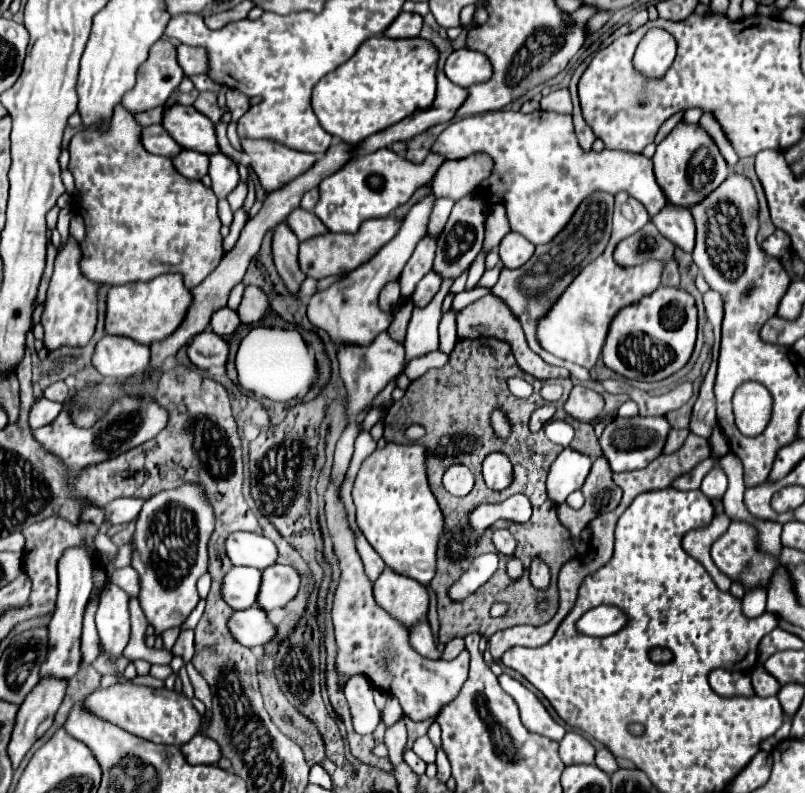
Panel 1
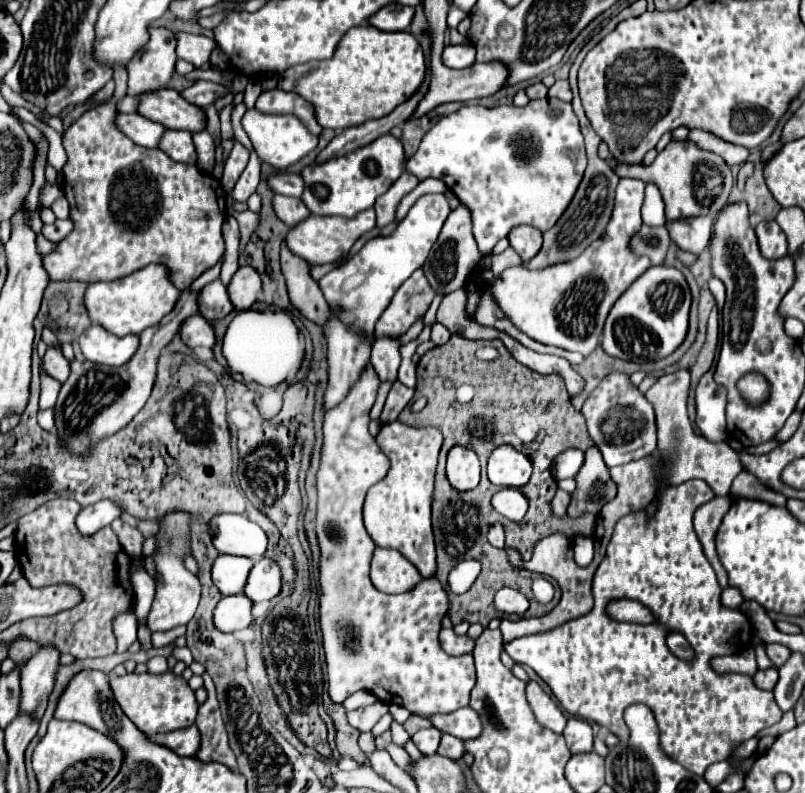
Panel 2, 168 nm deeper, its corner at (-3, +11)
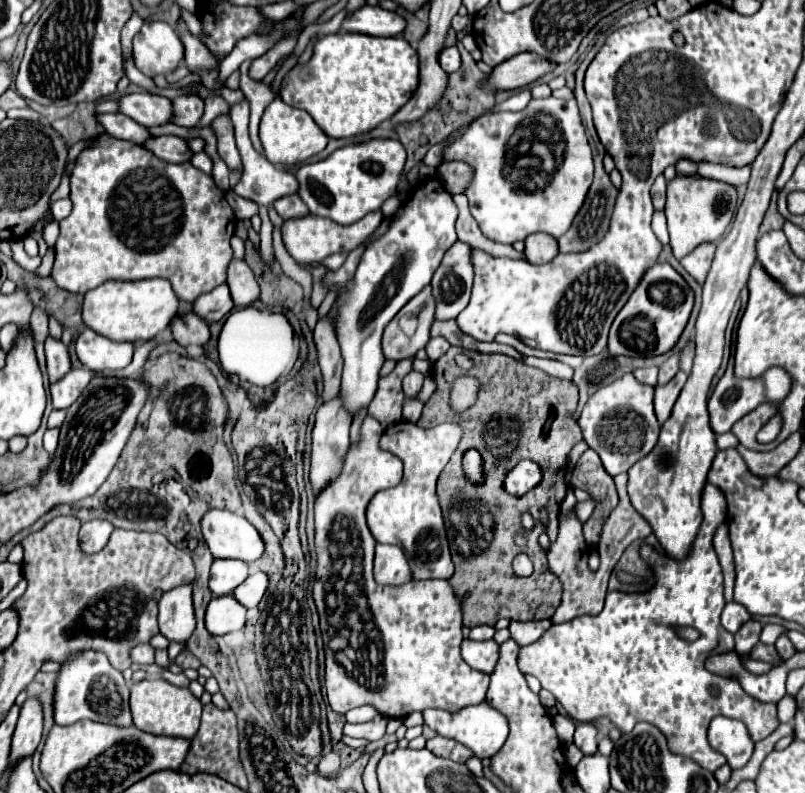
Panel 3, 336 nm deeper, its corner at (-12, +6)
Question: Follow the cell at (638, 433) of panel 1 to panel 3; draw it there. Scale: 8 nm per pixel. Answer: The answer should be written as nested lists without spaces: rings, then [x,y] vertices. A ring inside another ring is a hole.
[[[625,374],[613,384],[597,390],[581,410],[577,424],[581,426],[583,440],[599,454],[603,468],[611,476],[627,472],[639,458],[647,456],[653,450],[661,428],[653,412],[653,388],[637,382],[633,374]]]

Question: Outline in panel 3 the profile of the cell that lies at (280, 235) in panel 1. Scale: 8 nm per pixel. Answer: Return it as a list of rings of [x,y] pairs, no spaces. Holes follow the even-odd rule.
[[[329,316],[317,322],[313,340],[317,346],[317,362],[323,372],[323,402],[329,402],[339,394],[339,382],[343,370],[343,358],[341,358],[337,334],[331,328]]]

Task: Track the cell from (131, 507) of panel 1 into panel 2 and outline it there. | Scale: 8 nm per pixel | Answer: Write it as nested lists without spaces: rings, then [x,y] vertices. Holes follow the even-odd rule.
[[[98,501],[80,511],[78,531],[84,535],[92,535],[98,529],[110,525],[120,515],[122,515],[122,509],[118,509],[118,505],[114,505],[114,501]]]

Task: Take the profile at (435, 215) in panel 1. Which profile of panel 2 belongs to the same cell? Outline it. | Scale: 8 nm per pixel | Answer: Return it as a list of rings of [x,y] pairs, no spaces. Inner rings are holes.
[[[422,195],[408,211],[408,215],[398,223],[396,231],[388,237],[370,239],[350,261],[342,267],[326,273],[318,285],[328,301],[328,305],[336,305],[342,309],[340,317],[344,323],[362,327],[366,333],[374,333],[374,323],[382,315],[382,311],[392,301],[396,289],[424,265],[432,245],[438,239],[438,233],[450,213],[448,197],[442,195]]]

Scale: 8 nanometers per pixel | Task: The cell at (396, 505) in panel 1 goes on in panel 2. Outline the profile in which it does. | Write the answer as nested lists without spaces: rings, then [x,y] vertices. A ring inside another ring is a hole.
[[[392,421],[382,425],[376,441],[382,453],[390,459],[390,471],[380,483],[372,485],[366,495],[364,525],[378,547],[400,551],[422,573],[422,577],[432,577],[436,573],[436,549],[430,523],[430,505],[442,433],[434,427],[416,429],[400,421]]]

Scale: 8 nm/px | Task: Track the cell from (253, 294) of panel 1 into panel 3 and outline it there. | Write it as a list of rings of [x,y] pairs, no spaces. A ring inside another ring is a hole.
[[[233,258],[227,266],[227,286],[231,290],[231,298],[235,306],[249,306],[259,298],[259,286],[251,272],[251,268],[245,264],[245,260]]]

